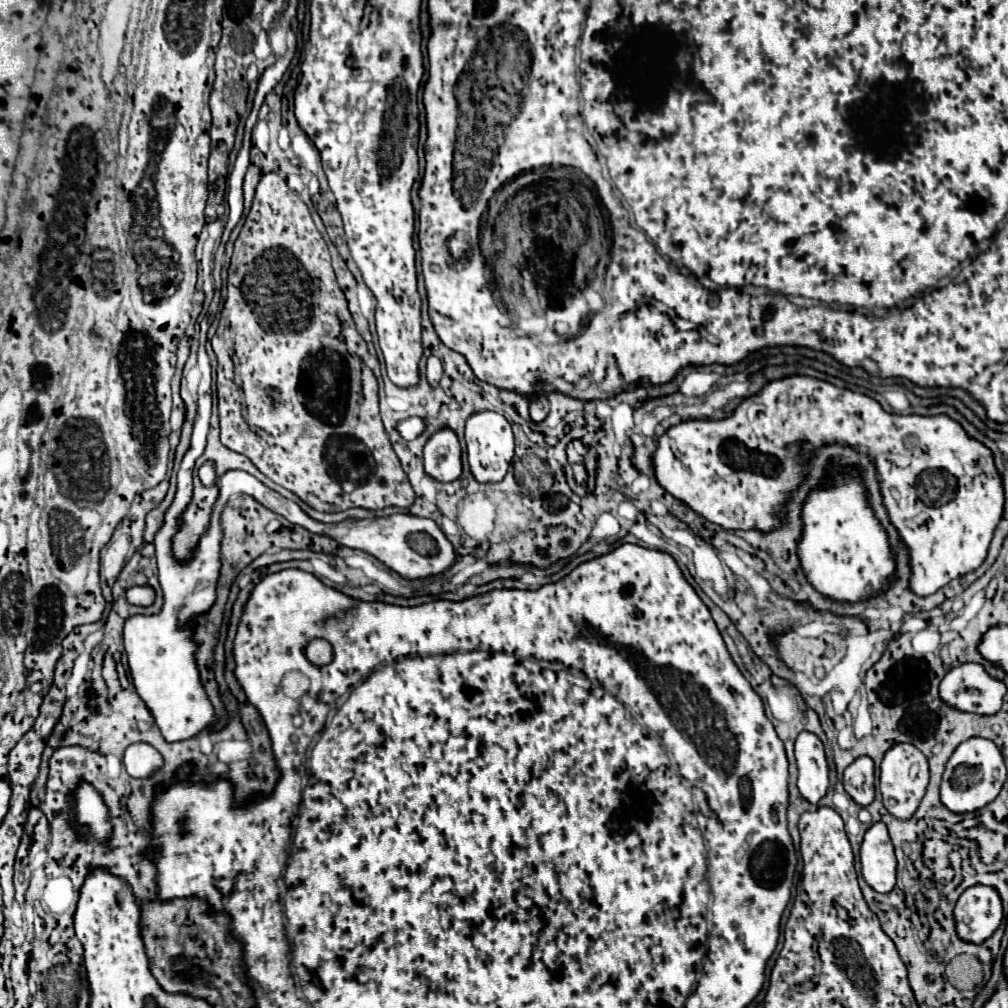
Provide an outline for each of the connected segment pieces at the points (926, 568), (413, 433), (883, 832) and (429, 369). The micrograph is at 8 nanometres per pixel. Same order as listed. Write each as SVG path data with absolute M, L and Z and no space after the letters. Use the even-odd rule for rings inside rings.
M792 376L770 382L760 394L746 398L730 418L720 422L688 420L670 428L658 440L654 470L658 484L664 490L688 504L706 520L726 530L766 532L784 526L784 502L792 498L808 476L808 464L814 458L814 452L832 444L846 444L854 450L866 448L866 454L880 478L882 504L888 510L892 526L898 530L908 548L912 594L930 596L950 580L976 570L986 560L988 544L1004 508L1002 482L994 468L992 452L978 440L968 438L962 426L948 416L888 414L876 400L864 394L836 388L834 384L808 376ZM908 436L912 436L912 446L906 444ZM894 490L900 494L900 498L892 496Z
M418 416L408 418L408 420L404 420L404 422L398 424L398 430L400 430L400 434L402 434L404 440L414 440L414 438L418 438L418 436L424 432L424 428L426 428L426 424L424 424L422 418L418 418Z
M882 822L872 824L860 846L862 876L876 892L890 892L896 886L896 858L888 828Z
M430 356L427 360L426 365L426 376L428 376L430 384L432 384L432 386L436 386L436 384L439 384L442 374L443 374L442 363L435 356Z

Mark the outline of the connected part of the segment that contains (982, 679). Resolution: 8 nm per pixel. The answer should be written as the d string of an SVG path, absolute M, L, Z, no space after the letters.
M960 664L952 668L940 682L940 698L954 710L996 714L1002 706L1006 686L992 676L980 664Z

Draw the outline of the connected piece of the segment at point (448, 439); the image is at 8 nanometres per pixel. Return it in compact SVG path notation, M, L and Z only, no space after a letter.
M448 428L436 432L424 446L426 474L440 482L452 482L462 474L462 448L456 434Z

